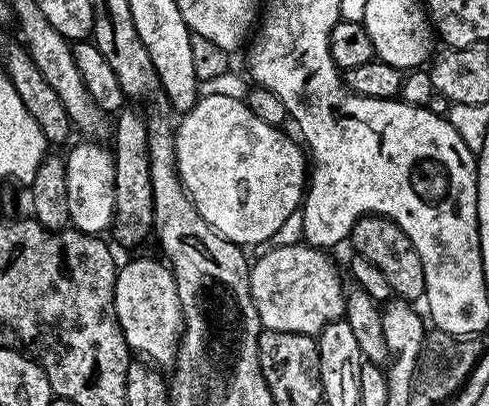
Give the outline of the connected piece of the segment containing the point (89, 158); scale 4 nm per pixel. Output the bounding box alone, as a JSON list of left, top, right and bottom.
[66,139,114,234]

